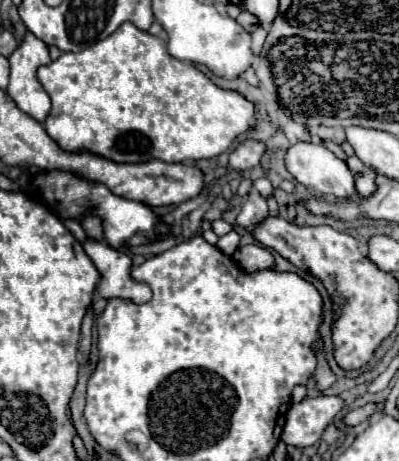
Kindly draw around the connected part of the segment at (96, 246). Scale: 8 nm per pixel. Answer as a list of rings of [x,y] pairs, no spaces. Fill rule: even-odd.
[[[86,239],[84,251],[100,271],[100,281],[96,287],[100,297],[106,299],[122,297],[134,303],[146,303],[152,297],[152,291],[146,285],[132,281],[130,277],[132,261],[128,255],[108,247],[106,243],[92,239]]]

